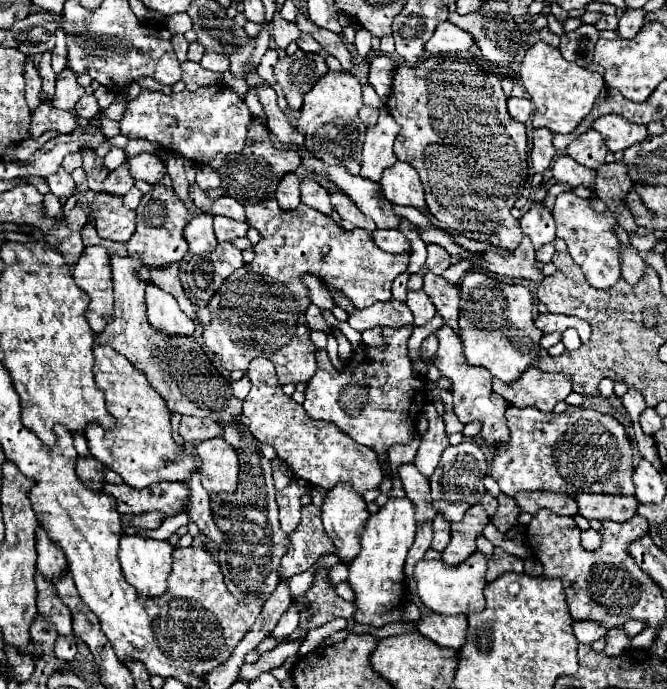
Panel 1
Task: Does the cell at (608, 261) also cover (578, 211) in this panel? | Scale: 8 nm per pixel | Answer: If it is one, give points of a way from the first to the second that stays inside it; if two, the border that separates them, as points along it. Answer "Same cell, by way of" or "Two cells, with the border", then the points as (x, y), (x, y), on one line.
Same cell, by way of (592, 234)

